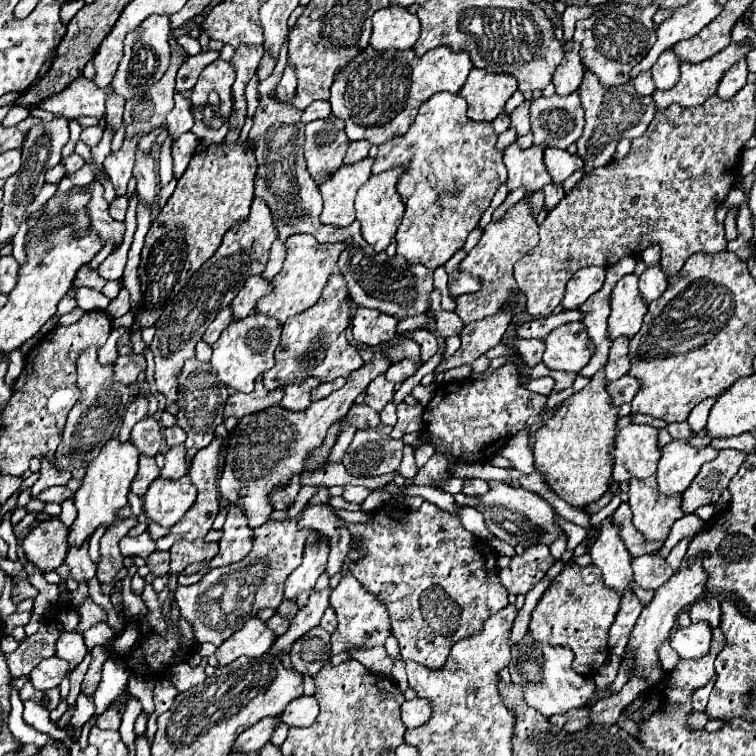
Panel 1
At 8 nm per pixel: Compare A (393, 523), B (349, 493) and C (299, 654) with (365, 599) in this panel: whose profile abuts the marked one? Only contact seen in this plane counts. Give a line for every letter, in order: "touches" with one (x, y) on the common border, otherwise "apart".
A: touches (374, 594)
B: apart
C: touches (330, 643)

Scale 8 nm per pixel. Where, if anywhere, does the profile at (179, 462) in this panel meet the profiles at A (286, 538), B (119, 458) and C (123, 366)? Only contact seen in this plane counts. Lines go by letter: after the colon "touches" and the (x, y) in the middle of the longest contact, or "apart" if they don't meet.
A: apart
B: apart
C: apart

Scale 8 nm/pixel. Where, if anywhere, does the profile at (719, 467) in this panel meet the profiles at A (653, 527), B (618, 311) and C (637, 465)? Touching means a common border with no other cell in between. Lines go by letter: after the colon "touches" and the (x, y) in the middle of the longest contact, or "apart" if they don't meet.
A: touches (681, 504)
B: apart
C: apart

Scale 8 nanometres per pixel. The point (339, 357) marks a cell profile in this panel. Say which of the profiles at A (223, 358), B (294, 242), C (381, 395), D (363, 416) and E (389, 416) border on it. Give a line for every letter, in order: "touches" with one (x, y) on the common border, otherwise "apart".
A: touches (274, 353)
B: touches (315, 302)
C: apart
D: apart
E: apart

